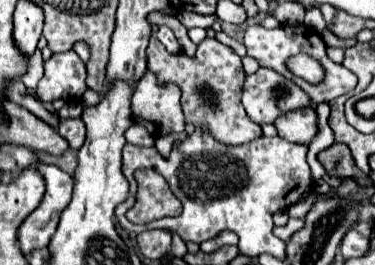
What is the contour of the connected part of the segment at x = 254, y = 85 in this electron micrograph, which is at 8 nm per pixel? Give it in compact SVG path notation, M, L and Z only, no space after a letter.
M258 69L244 81L242 105L254 123L274 123L282 113L310 105L310 97L286 77Z

